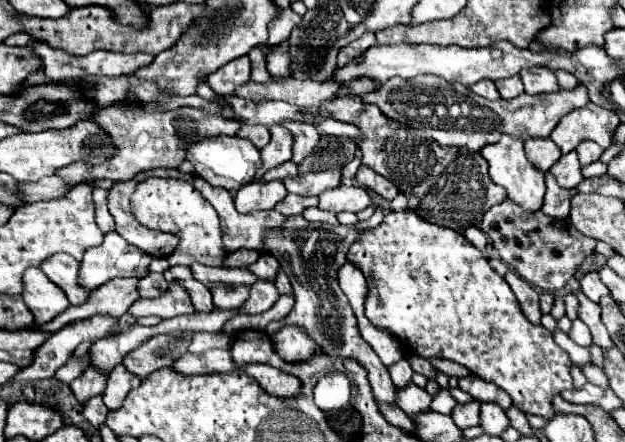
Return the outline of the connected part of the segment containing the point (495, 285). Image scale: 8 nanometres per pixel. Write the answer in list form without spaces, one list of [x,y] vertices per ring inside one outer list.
[[[389,211],[379,227],[361,231],[359,239],[349,247],[347,259],[363,269],[363,275],[371,285],[371,295],[367,297],[367,317],[375,323],[375,327],[391,331],[407,347],[407,351],[425,359],[441,357],[461,363],[481,379],[507,389],[517,409],[545,419],[553,415],[553,397],[565,389],[573,389],[573,379],[569,375],[573,363],[567,353],[553,341],[551,331],[527,321],[515,295],[511,295],[507,281],[491,269],[483,253],[475,249],[465,235],[447,227],[431,225],[413,211]]]

